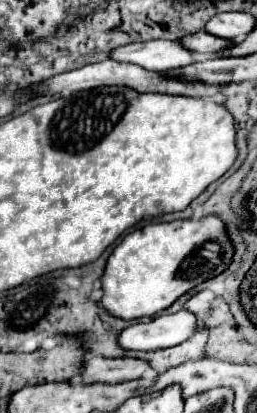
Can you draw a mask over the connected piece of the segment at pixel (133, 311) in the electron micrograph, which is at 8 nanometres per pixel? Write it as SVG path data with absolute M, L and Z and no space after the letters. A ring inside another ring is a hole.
M218 216L148 224L126 234L110 254L102 274L100 306L122 320L154 316L196 284L224 272L232 260L232 244Z

